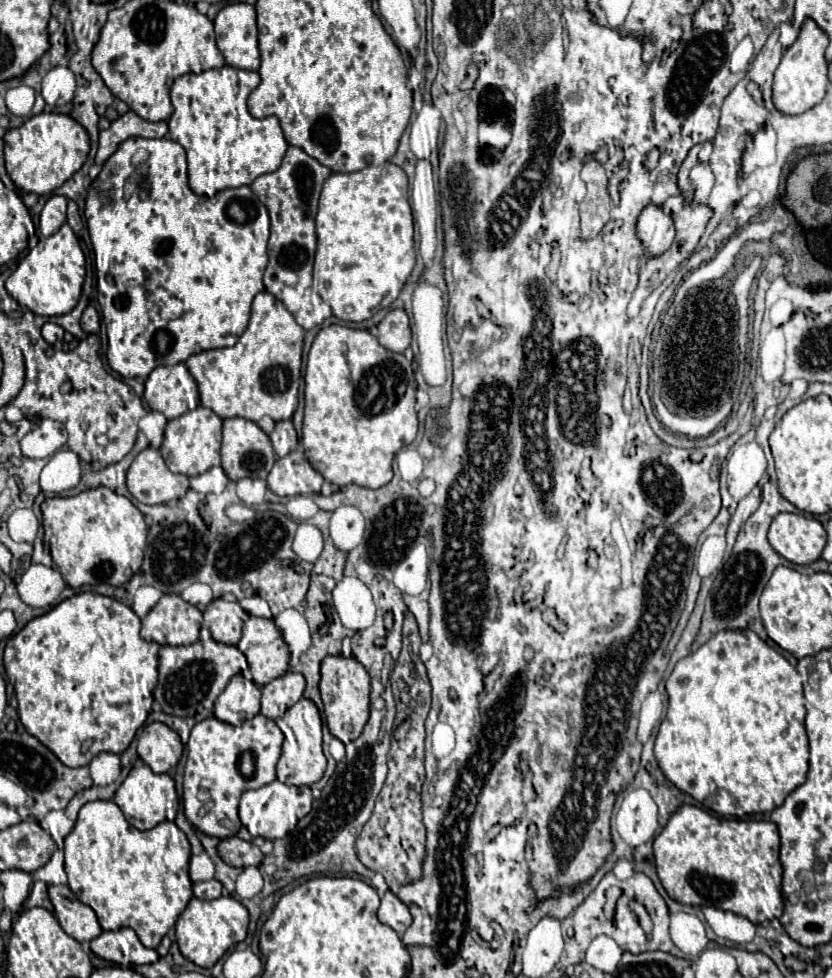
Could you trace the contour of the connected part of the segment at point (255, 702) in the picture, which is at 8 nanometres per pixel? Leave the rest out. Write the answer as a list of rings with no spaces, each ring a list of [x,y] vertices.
[[[242,674],[234,676],[214,702],[214,716],[220,722],[240,726],[260,712],[260,688]]]

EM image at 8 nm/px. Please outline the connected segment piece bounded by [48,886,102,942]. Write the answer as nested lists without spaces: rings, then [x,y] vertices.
[[[50,886],[50,900],[54,904],[56,918],[66,934],[78,942],[90,942],[102,934],[94,910],[82,904],[68,886]]]

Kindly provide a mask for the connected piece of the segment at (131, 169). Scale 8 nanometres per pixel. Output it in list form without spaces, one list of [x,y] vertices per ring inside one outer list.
[[[128,138],[110,158],[104,162],[98,176],[86,196],[86,224],[94,246],[94,262],[96,262],[96,288],[98,288],[98,304],[102,310],[102,320],[106,322],[108,330],[108,364],[114,372],[118,372],[122,378],[146,378],[154,368],[158,366],[172,366],[186,362],[192,354],[198,354],[202,350],[212,348],[226,348],[234,346],[238,338],[244,334],[248,320],[250,320],[250,304],[258,292],[264,290],[262,274],[268,264],[266,254],[266,242],[270,234],[270,218],[266,206],[256,198],[256,194],[250,190],[250,186],[240,188],[228,188],[218,192],[216,202],[212,202],[208,196],[198,196],[188,186],[188,174],[186,174],[186,152],[184,148],[170,140],[170,138]]]

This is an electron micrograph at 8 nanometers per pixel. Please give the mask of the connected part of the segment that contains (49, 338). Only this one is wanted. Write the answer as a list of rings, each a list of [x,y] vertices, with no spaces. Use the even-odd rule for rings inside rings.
[[[46,322],[46,324],[42,326],[42,338],[44,338],[46,342],[54,344],[54,342],[60,340],[62,336],[64,336],[64,328],[60,328],[58,324],[54,324],[54,322]]]

